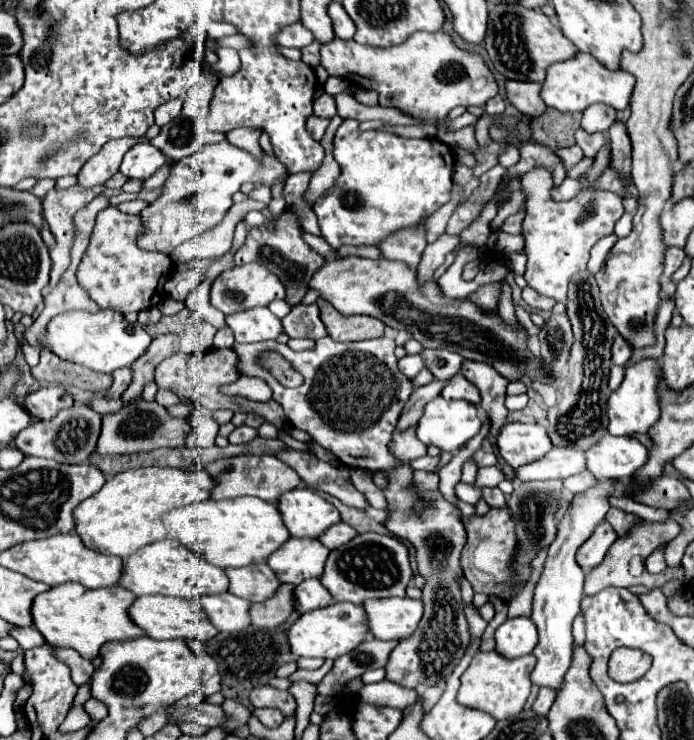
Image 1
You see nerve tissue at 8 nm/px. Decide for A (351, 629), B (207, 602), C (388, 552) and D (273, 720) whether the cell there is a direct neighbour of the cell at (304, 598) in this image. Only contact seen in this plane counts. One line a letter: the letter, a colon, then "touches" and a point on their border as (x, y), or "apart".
A: touches (318, 607)
B: apart
C: touches (326, 589)
D: apart

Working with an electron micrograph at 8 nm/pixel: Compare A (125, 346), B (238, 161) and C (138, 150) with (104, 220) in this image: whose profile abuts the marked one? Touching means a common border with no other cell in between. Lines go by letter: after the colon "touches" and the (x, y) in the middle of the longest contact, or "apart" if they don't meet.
A: touches (113, 308)
B: touches (143, 247)
C: apart

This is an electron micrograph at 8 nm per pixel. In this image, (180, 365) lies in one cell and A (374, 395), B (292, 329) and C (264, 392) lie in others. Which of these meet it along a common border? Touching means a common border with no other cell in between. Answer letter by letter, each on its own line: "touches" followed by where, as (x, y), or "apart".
A: touches (281, 408)
B: apart
C: touches (239, 396)

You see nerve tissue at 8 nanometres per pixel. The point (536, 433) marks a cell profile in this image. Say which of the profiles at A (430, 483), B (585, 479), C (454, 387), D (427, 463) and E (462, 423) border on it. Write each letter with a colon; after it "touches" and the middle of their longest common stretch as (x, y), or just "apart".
A: apart
B: apart
C: apart
D: apart
E: apart

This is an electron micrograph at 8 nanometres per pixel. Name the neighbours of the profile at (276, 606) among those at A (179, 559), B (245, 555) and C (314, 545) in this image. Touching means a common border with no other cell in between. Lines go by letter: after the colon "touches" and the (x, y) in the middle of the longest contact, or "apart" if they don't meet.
A: apart
B: apart
C: touches (288, 583)

